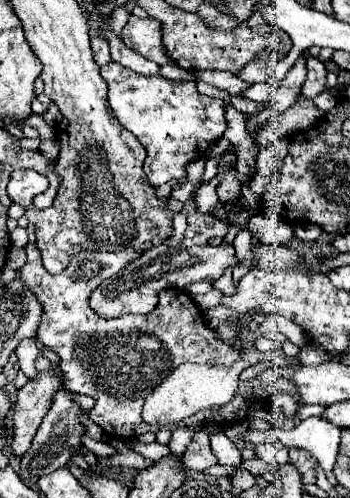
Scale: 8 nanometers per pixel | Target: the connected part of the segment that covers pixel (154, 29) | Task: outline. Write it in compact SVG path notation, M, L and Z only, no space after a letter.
M129 16L121 38L125 42L125 46L131 46L135 52L145 50L145 56L157 64L171 64L171 60L167 58L167 54L163 54L161 48L161 26L157 20L153 18L137 18L137 16Z

